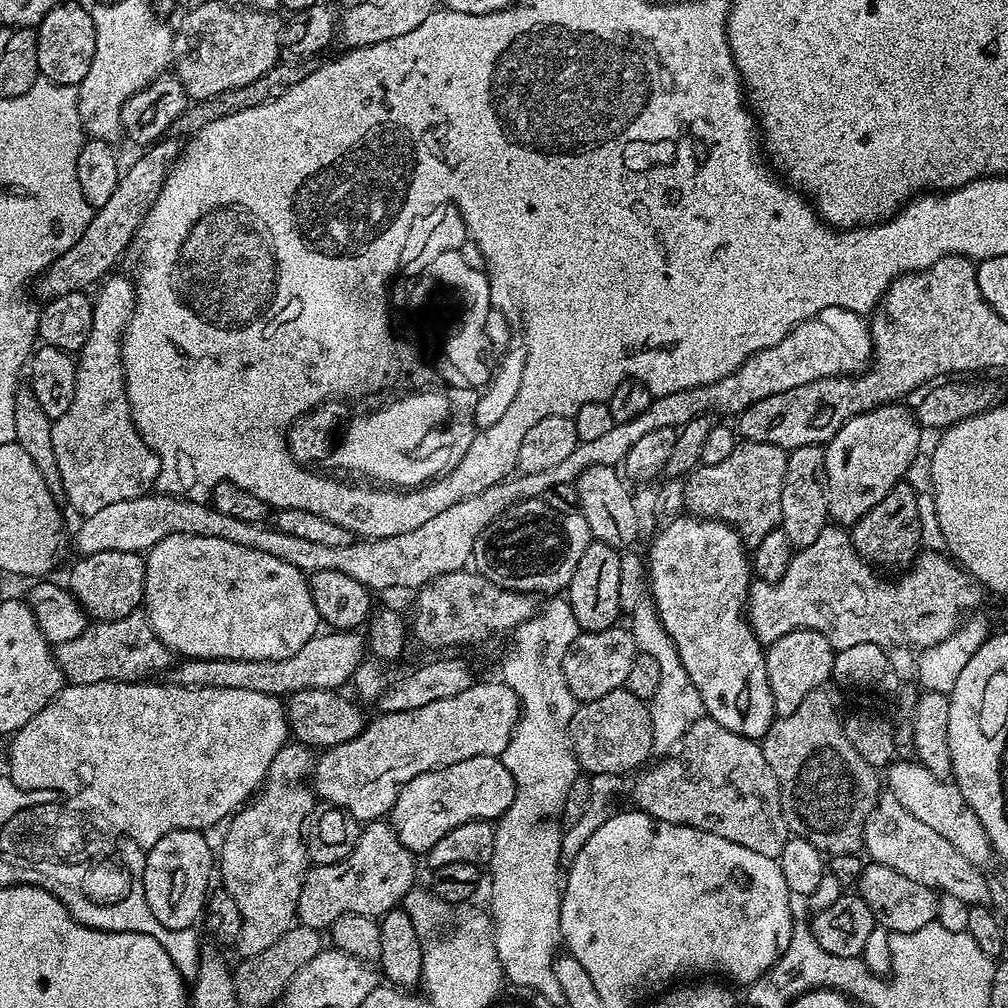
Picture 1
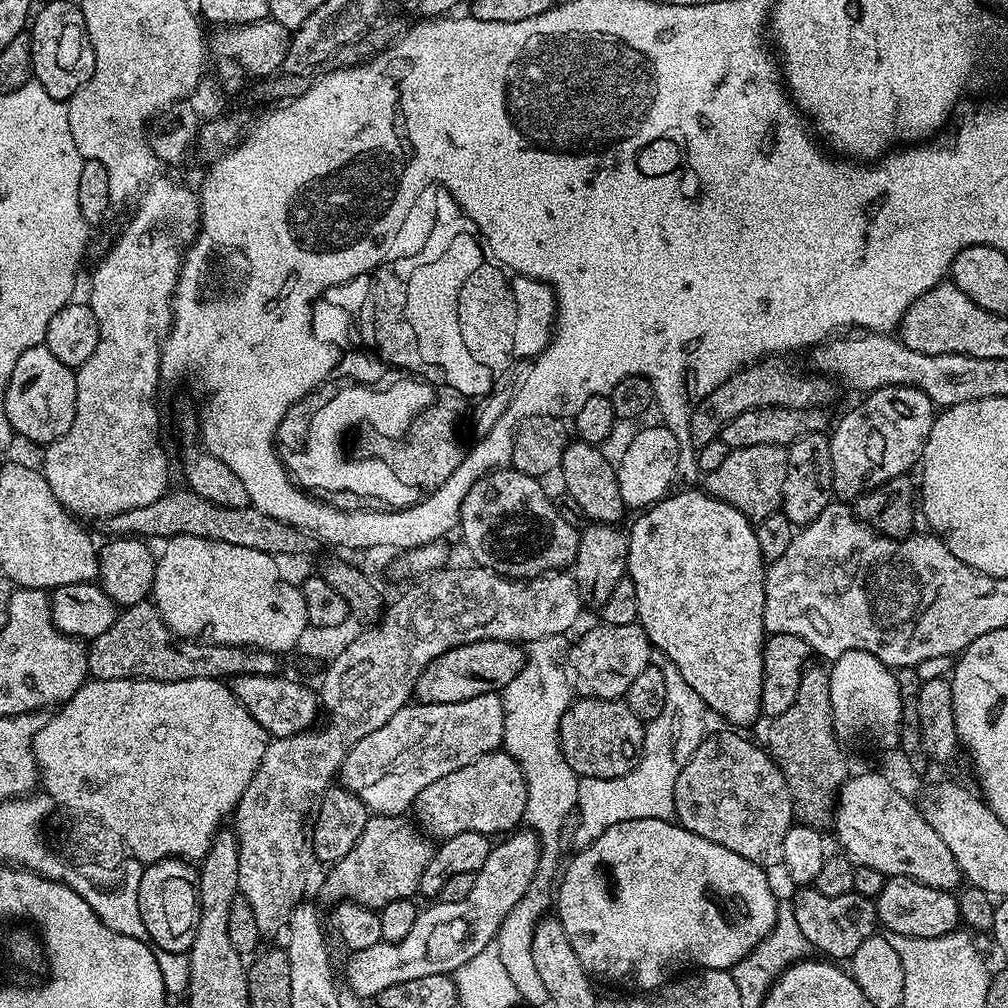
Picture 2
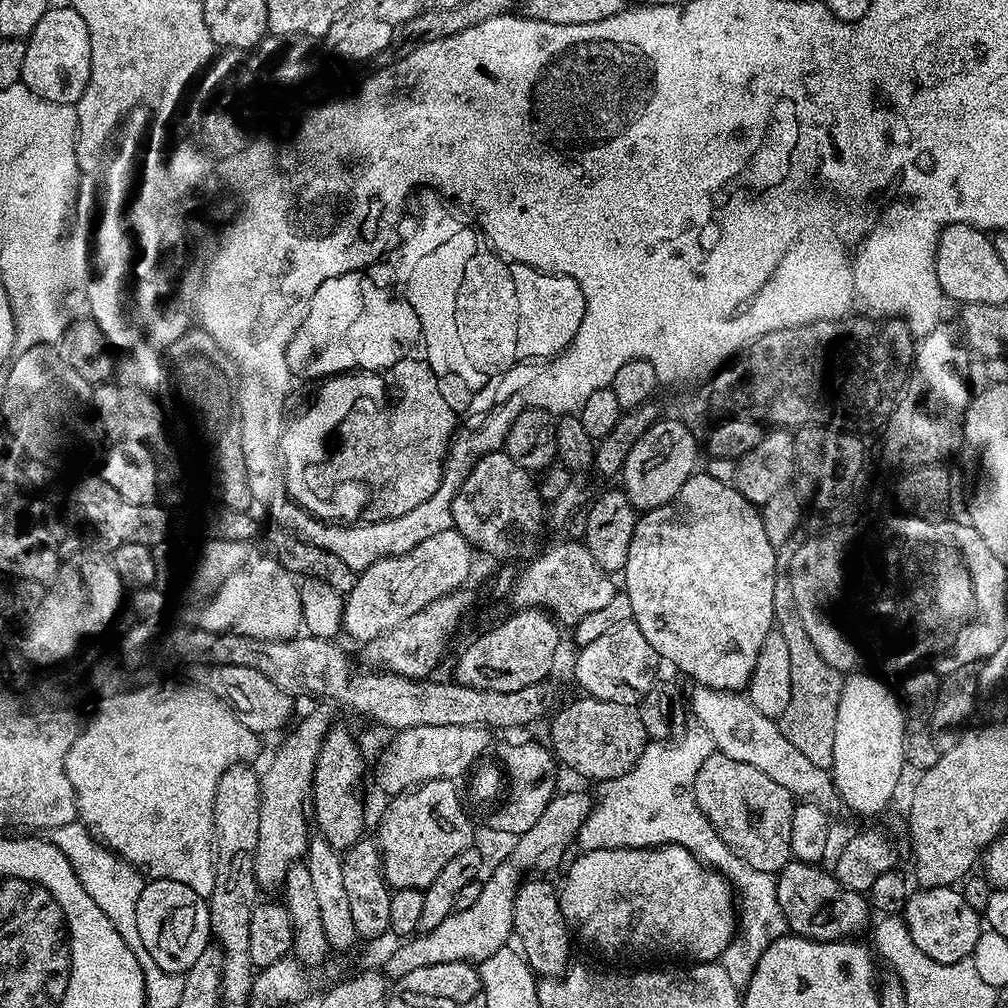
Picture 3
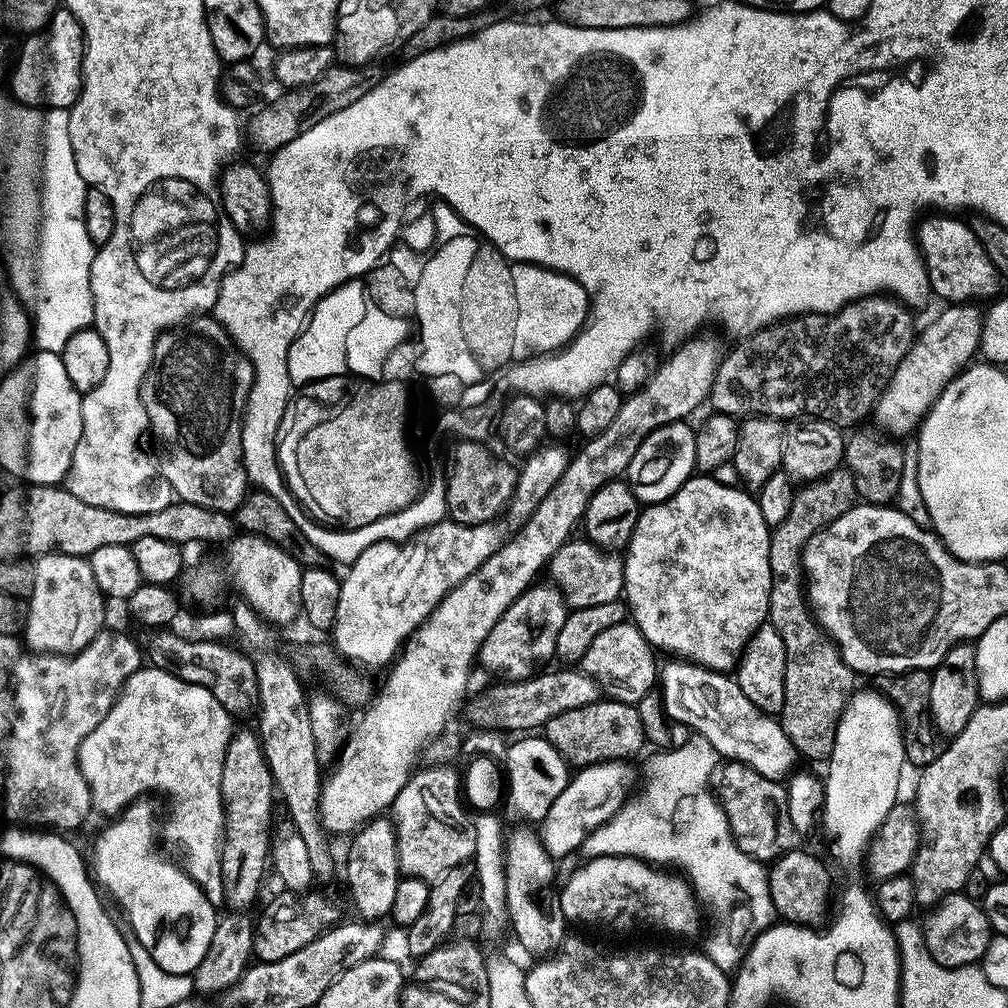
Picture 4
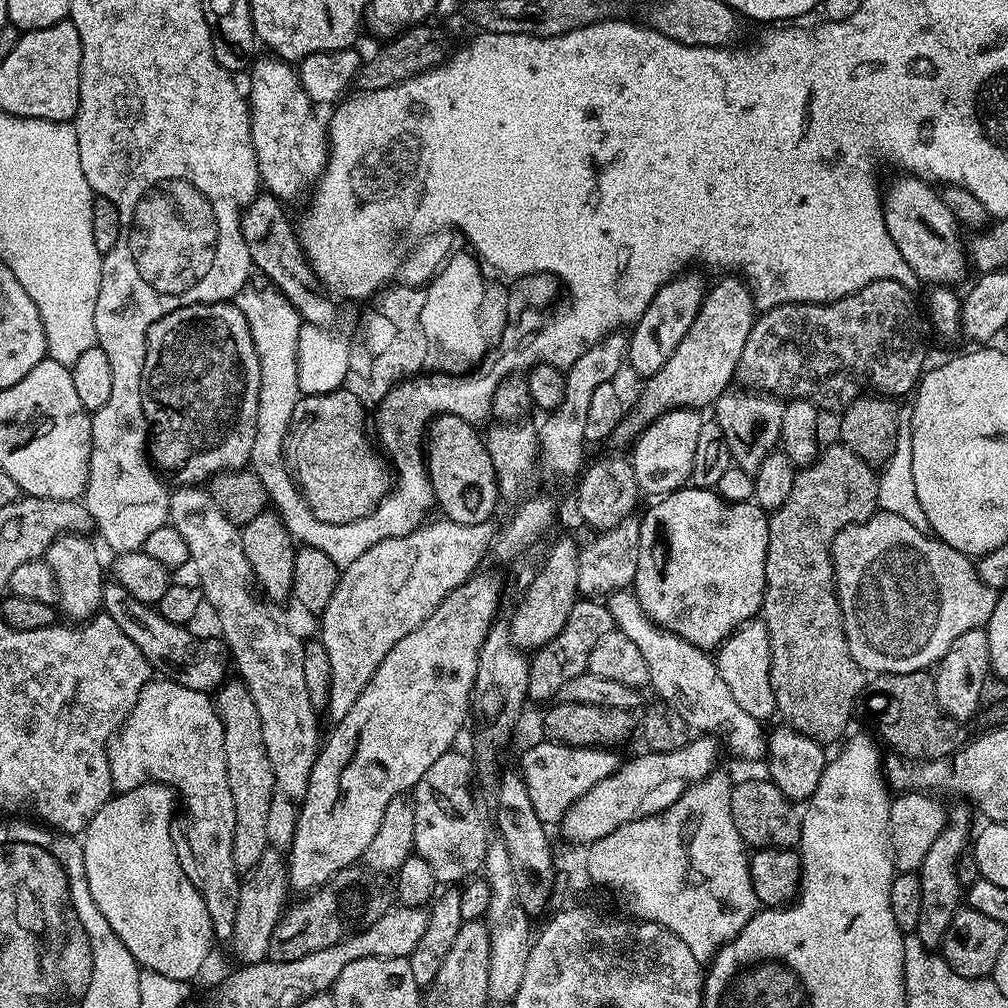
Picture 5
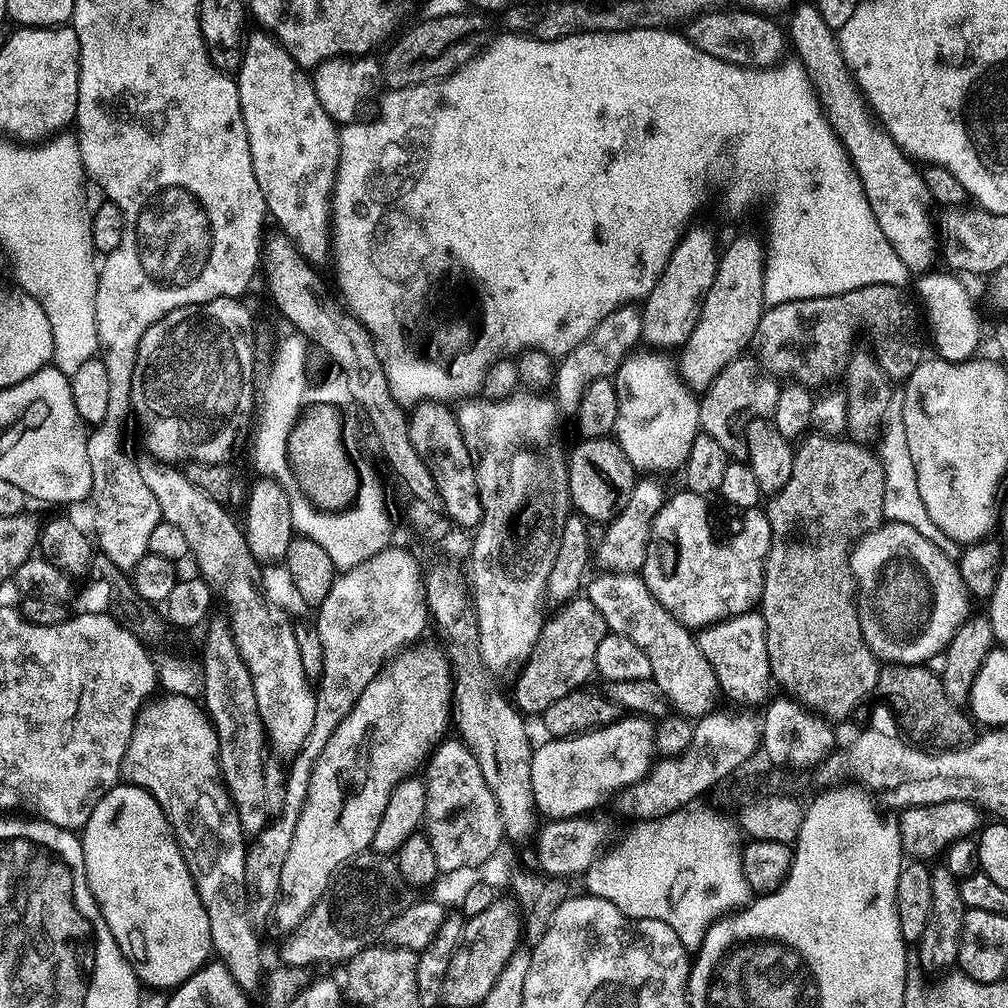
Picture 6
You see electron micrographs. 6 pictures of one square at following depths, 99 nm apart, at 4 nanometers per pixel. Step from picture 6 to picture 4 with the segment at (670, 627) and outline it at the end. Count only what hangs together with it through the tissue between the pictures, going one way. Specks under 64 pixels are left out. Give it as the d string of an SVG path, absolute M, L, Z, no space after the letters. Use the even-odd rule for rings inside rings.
M683 658L669 661L658 672L658 691L664 698L669 721L692 728L688 730L706 738L725 761L745 764L766 778L783 781L793 769L792 763L798 760L798 753L790 738L786 738L786 730L782 730L779 719L758 710L758 706L742 694L731 675L703 668Z

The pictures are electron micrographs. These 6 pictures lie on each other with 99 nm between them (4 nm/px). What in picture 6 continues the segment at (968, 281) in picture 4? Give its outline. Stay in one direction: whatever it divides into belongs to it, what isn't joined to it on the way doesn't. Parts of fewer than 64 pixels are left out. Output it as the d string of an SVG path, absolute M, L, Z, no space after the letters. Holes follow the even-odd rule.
M815 3L796 6L791 9L792 17L786 23L786 36L791 47L792 44L796 47L800 55L799 63L816 90L827 127L848 152L848 161L862 182L864 197L870 202L870 210L874 210L878 226L882 226L882 234L886 234L886 242L894 246L894 254L902 258L909 273L923 274L933 267L932 259L935 256L937 259L938 250L934 226L933 223L931 226L928 218L930 197L920 168L913 163L908 153L899 148L873 112L868 97L860 91L848 69L848 63L840 51L837 33L826 26Z

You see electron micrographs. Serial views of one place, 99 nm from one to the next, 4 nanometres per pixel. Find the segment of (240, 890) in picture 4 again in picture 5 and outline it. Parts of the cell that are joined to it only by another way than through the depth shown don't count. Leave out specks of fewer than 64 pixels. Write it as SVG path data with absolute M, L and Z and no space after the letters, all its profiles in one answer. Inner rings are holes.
M239 678L227 679L215 691L213 704L222 722L226 778L230 782L230 798L234 798L234 866L237 870L247 870L254 866L254 862L258 862L258 858L262 858L262 854L270 846L266 838L266 821L270 798L273 792L277 791L276 782L274 774L271 773L270 759L267 758L262 737L261 718L247 684Z

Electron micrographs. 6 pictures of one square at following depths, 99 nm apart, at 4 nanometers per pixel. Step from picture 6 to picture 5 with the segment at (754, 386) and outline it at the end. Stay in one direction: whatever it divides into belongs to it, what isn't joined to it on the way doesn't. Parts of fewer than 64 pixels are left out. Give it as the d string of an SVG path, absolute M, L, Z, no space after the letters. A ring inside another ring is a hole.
M729 390L717 398L714 419L718 426L722 426L722 434L726 434L726 446L730 446L733 465L755 474L763 459L777 451L784 404L774 396L752 390L739 391Z

